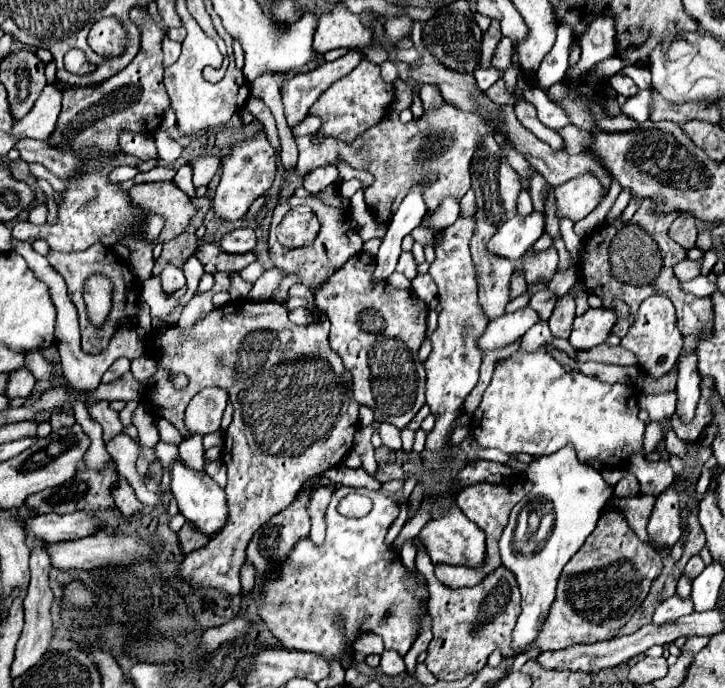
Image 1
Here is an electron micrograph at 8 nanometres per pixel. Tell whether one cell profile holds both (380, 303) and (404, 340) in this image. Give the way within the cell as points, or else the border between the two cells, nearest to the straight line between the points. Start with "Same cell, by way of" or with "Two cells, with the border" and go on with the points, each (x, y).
Same cell, by way of (405, 315)

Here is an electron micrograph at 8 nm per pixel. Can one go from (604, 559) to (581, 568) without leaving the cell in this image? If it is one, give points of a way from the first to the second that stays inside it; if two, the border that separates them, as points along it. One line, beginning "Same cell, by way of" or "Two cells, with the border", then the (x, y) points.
Same cell, by way of (593, 564)

